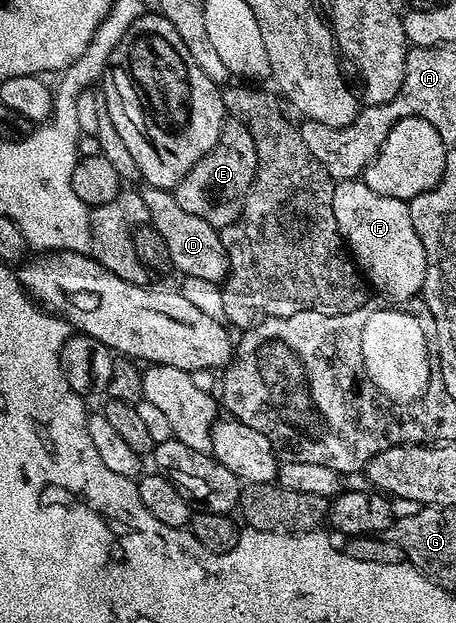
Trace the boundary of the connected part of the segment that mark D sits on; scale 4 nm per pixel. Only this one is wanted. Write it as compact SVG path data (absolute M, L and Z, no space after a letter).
M149 187L144 191L143 201L151 219L149 223L165 246L168 264L170 266L173 264L185 277L224 282L225 275L229 271L229 257L221 242L220 232L203 219L184 211L170 190Z

